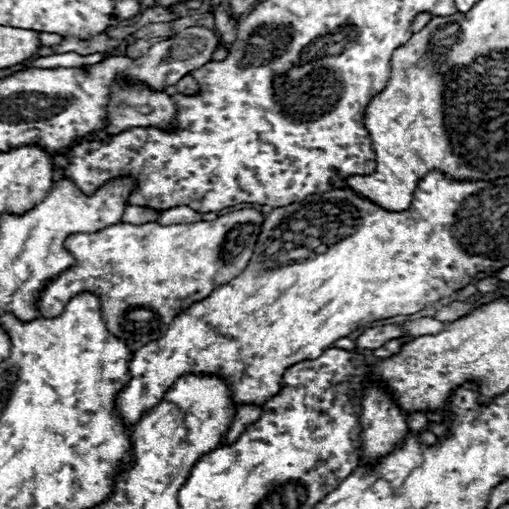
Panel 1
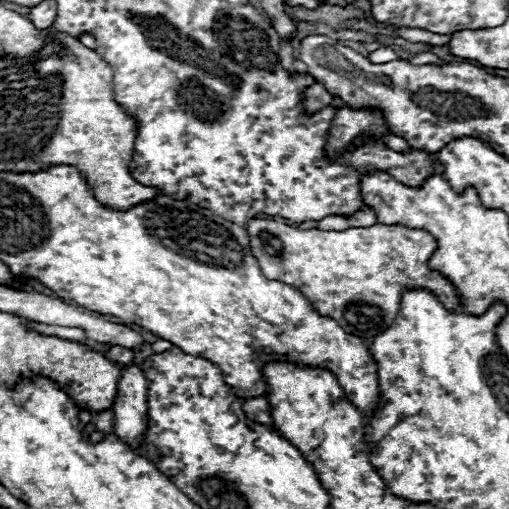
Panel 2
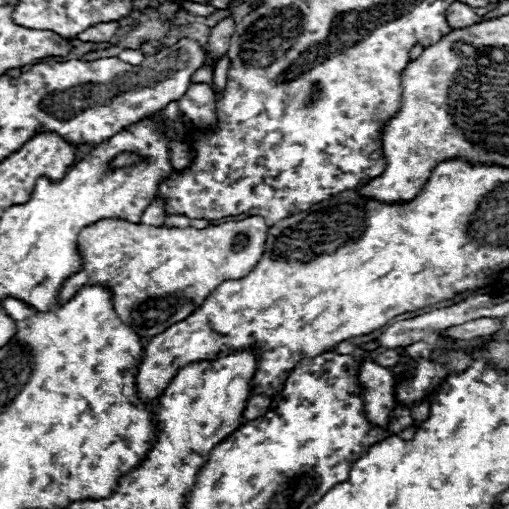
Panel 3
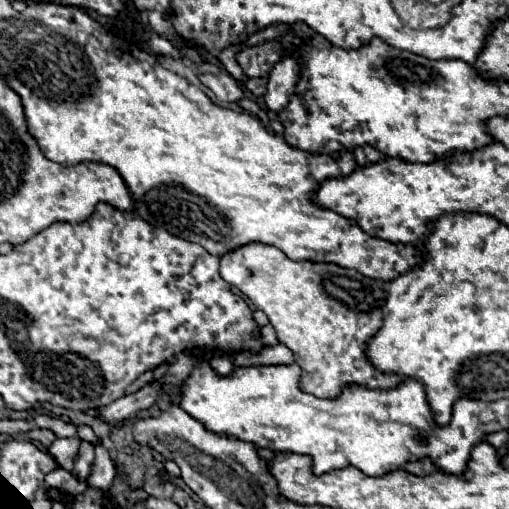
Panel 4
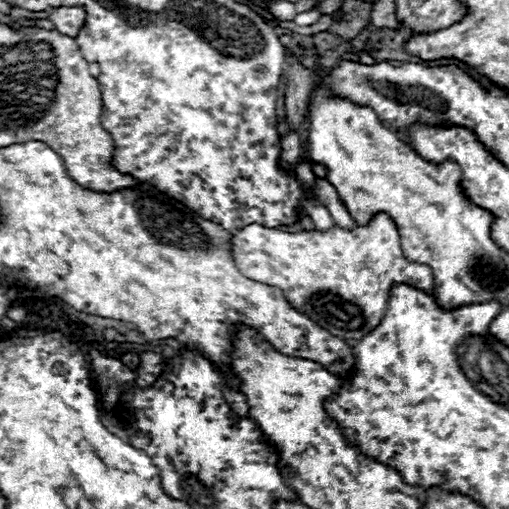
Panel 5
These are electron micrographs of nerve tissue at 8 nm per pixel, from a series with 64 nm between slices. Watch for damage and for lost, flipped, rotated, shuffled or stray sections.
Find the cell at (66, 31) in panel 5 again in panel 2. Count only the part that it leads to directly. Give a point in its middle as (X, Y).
(42, 16)

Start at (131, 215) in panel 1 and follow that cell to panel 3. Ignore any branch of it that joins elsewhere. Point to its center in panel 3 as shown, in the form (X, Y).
(154, 216)

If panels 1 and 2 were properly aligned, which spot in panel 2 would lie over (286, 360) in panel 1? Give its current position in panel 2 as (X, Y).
(218, 357)

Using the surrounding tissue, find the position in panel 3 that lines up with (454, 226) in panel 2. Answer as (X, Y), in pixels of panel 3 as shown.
(54, 226)

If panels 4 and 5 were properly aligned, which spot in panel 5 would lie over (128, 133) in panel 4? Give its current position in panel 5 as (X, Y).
(79, 227)

